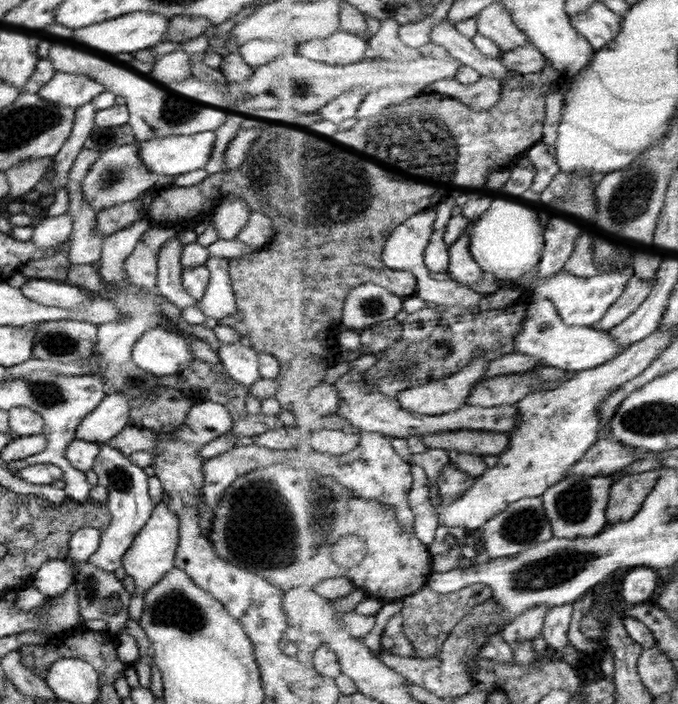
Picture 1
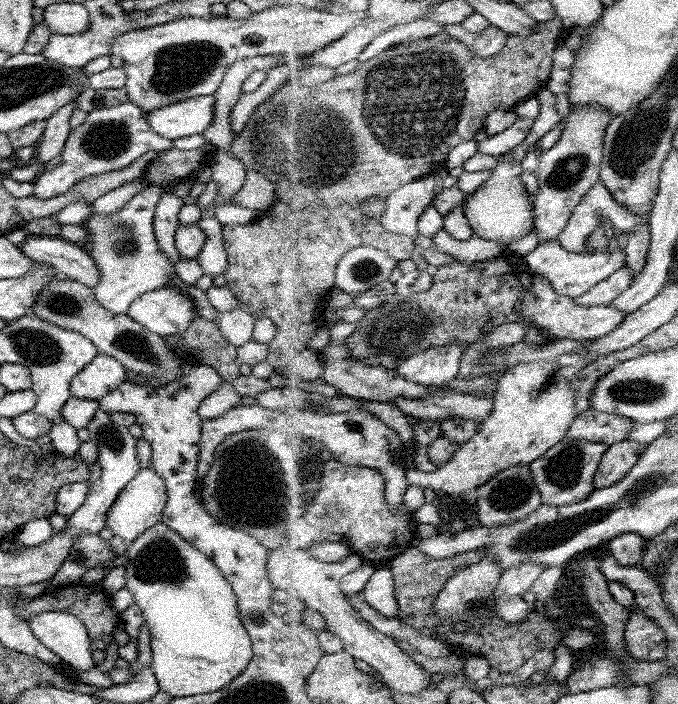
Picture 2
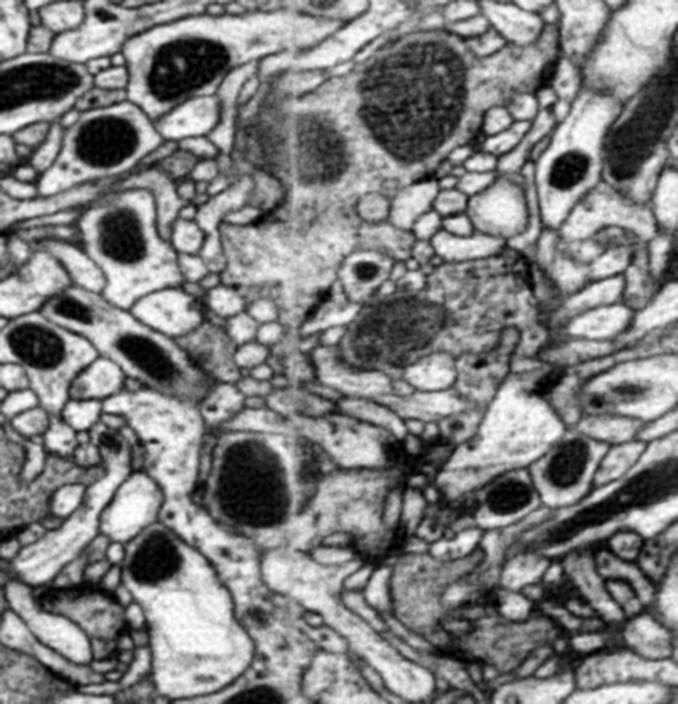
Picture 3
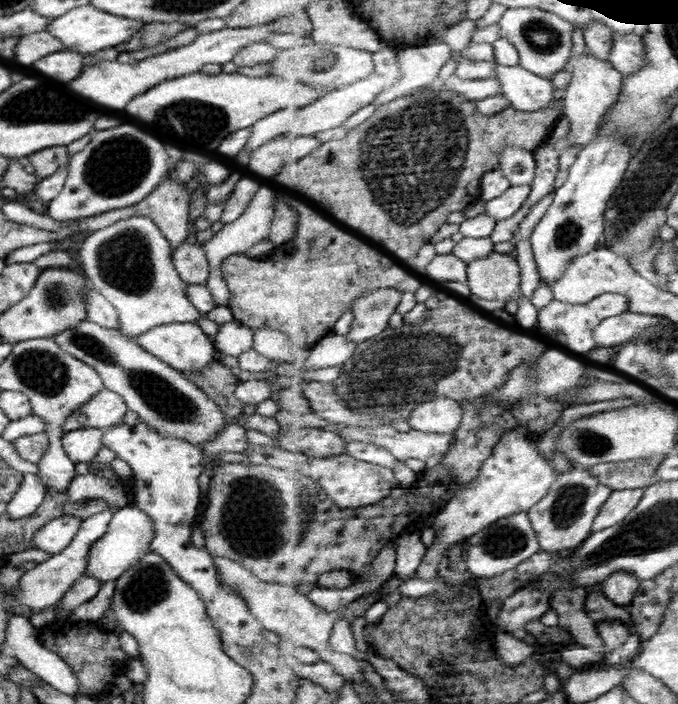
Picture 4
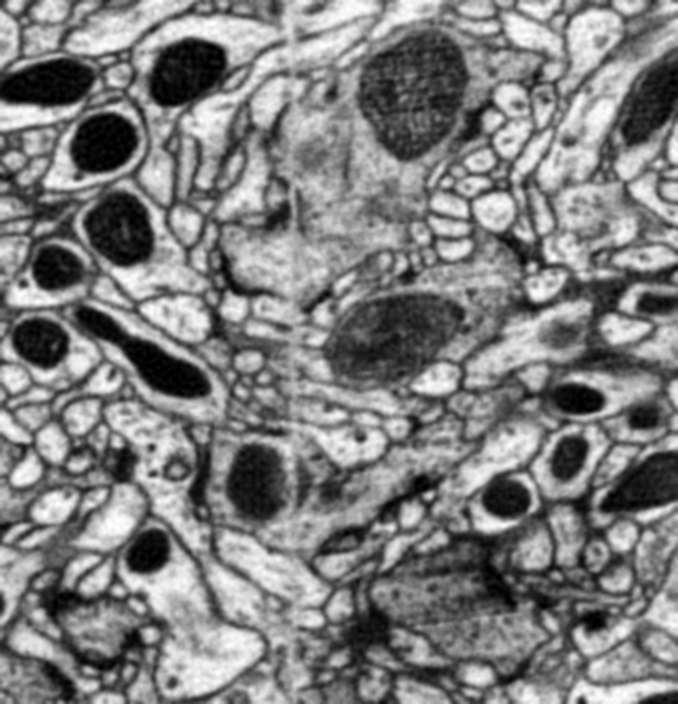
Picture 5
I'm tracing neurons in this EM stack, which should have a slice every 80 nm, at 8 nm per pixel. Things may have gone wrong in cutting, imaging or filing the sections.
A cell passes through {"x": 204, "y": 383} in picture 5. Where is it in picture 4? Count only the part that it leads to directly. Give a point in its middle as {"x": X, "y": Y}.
{"x": 163, "y": 398}

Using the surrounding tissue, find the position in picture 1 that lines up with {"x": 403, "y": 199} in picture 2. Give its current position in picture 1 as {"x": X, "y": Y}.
{"x": 408, "y": 233}

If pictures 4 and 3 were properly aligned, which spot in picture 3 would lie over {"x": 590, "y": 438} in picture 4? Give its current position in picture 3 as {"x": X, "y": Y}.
{"x": 588, "y": 394}

